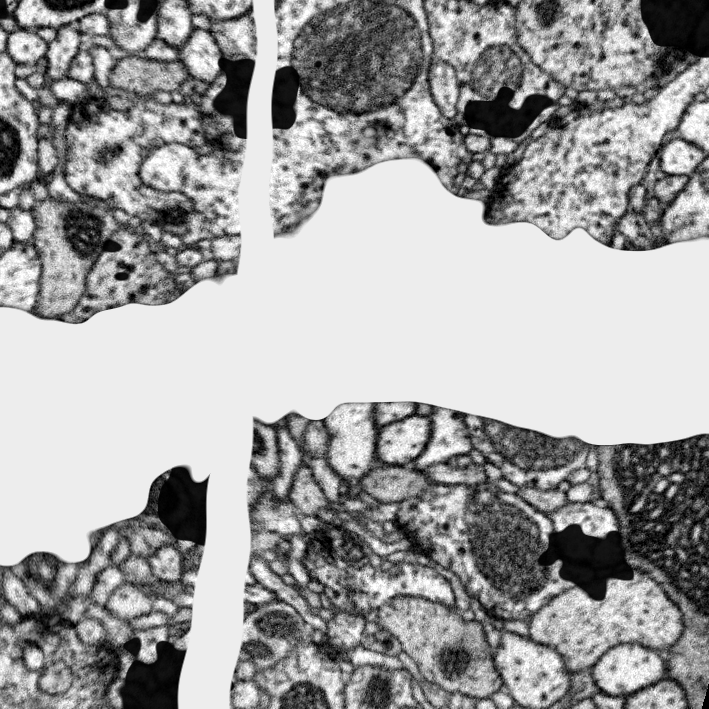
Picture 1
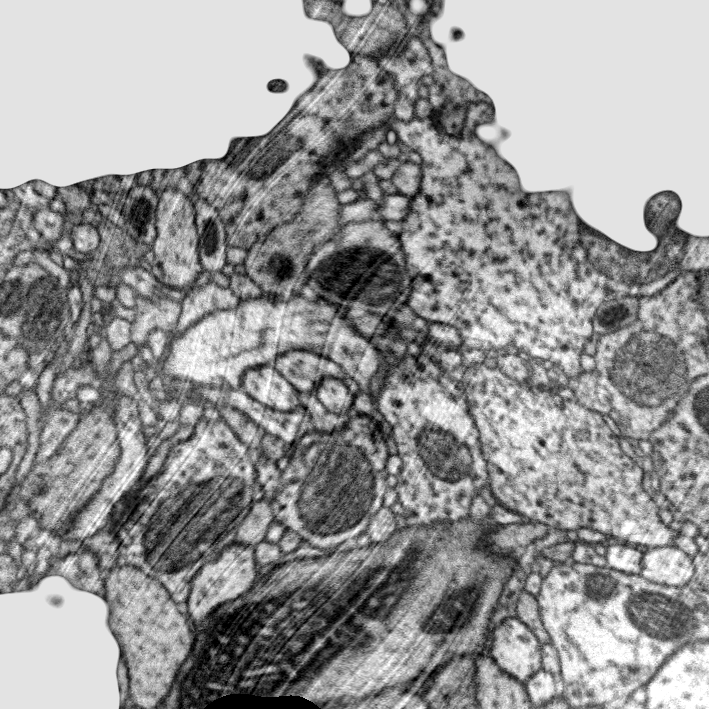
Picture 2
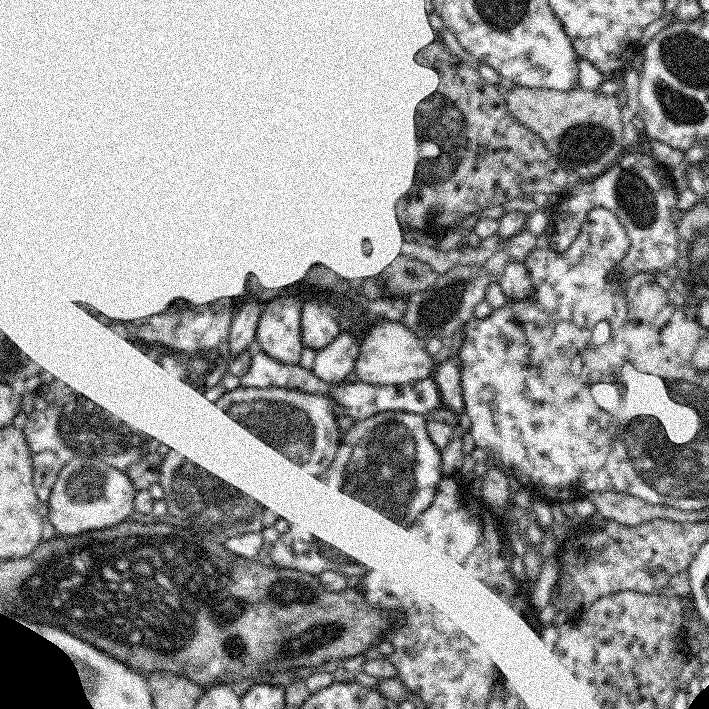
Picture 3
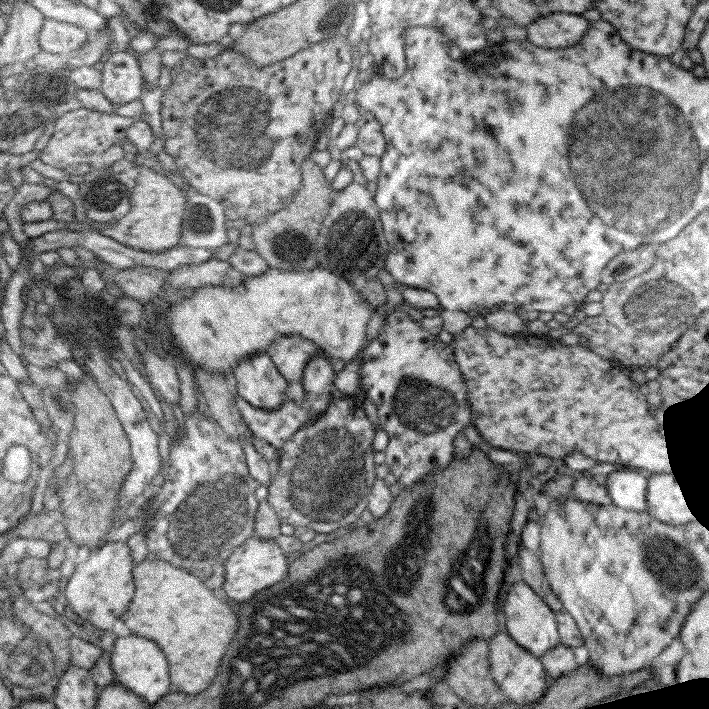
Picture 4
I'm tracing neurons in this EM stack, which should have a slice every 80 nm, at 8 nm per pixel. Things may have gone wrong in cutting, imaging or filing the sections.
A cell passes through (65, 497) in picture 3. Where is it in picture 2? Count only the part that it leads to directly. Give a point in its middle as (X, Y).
(226, 578)

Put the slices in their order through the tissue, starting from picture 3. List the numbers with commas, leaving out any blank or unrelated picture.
3, 1, 4, 2

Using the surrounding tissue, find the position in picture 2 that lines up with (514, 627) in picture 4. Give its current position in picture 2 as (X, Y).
(499, 645)

